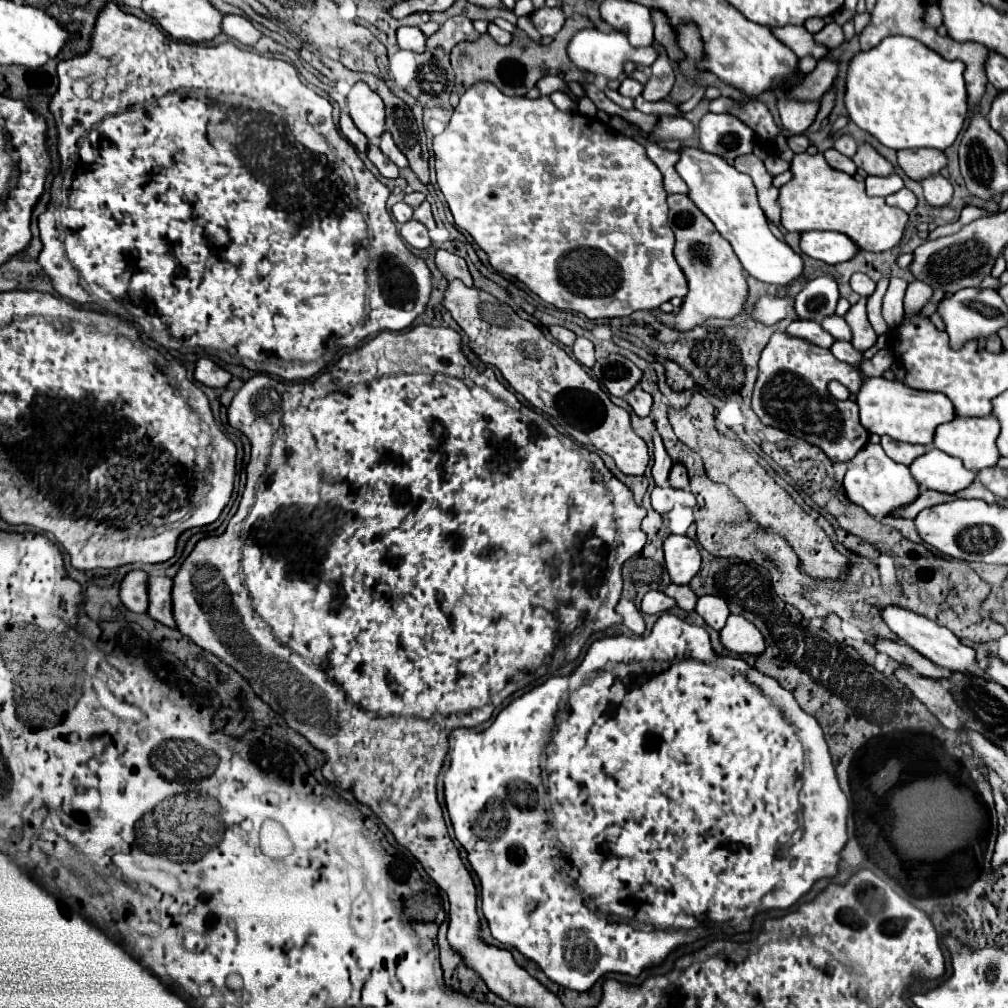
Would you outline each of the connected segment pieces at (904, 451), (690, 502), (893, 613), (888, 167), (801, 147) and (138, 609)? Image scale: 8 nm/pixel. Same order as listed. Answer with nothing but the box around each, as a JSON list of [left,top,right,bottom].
[[881,437,927,465],[651,485,695,513],[883,607,985,677],[853,143,893,175],[787,135,813,153],[121,571,149,613]]

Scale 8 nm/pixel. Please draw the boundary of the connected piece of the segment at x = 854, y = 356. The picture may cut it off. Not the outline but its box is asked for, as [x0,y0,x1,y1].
[831,341,863,366]

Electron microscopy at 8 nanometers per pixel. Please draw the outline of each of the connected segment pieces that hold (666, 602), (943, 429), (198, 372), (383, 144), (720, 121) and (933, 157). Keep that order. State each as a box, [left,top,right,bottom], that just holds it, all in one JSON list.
[[641,591,675,615],[933,417,999,471],[195,359,231,387],[379,131,407,169],[699,113,755,161],[897,149,947,181]]

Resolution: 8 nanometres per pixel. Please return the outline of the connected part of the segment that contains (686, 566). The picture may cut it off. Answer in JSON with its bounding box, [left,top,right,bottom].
[663,535,701,585]

